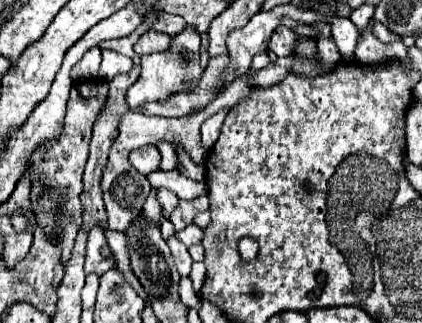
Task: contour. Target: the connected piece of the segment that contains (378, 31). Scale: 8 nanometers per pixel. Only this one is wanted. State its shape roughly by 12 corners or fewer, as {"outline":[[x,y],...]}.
{"outline":[[381,23],[373,25],[373,35],[383,43],[401,41]]}

